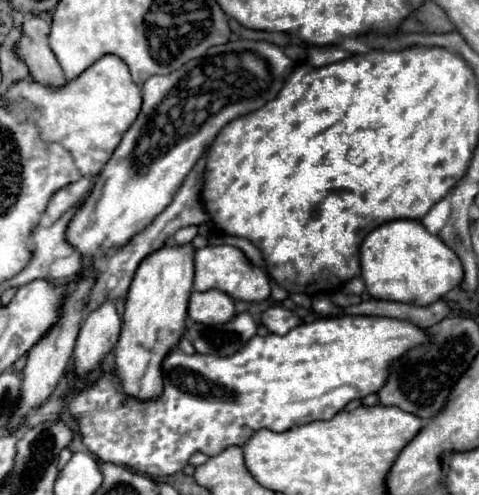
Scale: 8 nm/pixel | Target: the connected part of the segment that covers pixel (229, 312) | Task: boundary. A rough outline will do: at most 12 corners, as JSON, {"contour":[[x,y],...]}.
{"contour":[[192,291],[192,321],[220,325],[234,317],[228,293]]}

